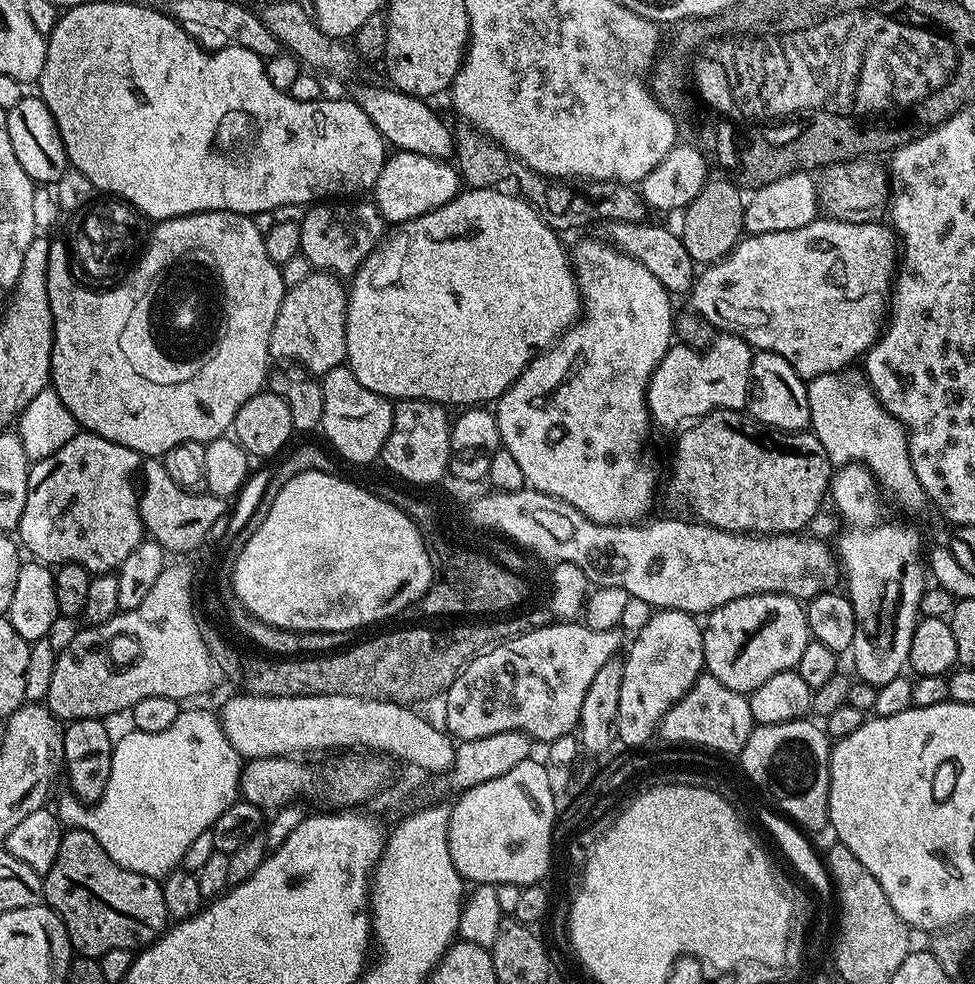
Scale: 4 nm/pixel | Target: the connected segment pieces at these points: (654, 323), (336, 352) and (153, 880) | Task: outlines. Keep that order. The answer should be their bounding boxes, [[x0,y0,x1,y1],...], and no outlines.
[[494,240,674,524],[270,270,348,378],[43,827,169,957]]

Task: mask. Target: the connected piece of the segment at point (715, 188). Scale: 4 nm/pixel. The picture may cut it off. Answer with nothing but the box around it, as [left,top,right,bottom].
[678,179,745,266]

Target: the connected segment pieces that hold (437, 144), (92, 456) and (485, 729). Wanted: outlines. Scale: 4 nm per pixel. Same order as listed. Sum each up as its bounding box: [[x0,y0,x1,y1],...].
[[354,84,454,160],[18,430,146,574],[443,622,620,742]]

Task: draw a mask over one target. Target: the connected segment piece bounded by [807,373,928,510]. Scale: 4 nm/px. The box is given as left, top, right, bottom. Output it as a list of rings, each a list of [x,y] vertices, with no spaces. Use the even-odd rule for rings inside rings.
[[[830,373],[811,377],[807,381],[811,431],[822,443],[833,467],[864,465],[887,497],[889,495],[910,510],[922,507],[928,499],[910,462],[905,428],[881,406],[880,400],[863,379],[847,376]]]

